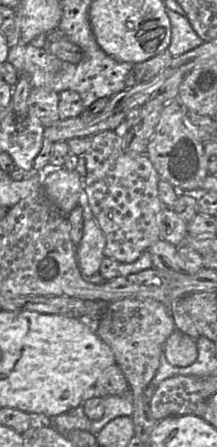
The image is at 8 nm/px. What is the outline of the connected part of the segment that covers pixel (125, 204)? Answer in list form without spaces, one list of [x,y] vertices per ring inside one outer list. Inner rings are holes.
[[[117,129],[92,137],[85,158],[84,190],[90,212],[104,233],[104,256],[132,263],[161,239],[159,216],[163,204],[158,195],[159,175],[145,154],[127,153]]]

